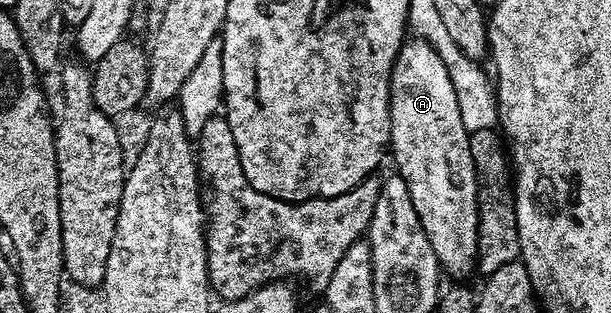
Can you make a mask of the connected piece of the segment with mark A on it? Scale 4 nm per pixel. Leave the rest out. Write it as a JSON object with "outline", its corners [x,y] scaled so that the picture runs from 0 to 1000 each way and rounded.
{"outline":[[[678,115],[660,131],[658,150],[645,195],[645,214],[638,233],[638,460],[637,489],[645,492],[645,518],[651,527],[650,553],[668,588],[668,626],[674,626],[674,665],[681,665],[681,690],[700,754],[700,780],[707,780],[707,805],[714,805],[714,831],[725,866],[738,875],[738,891],[763,895],[763,885],[779,863],[782,818],[782,591],[779,588],[779,550],[773,524],[773,486],[769,482],[769,431],[759,409],[759,383],[753,383],[753,332],[746,332],[746,281],[740,281],[740,256],[733,243],[733,217],[727,217],[727,192],[694,125]]]}

